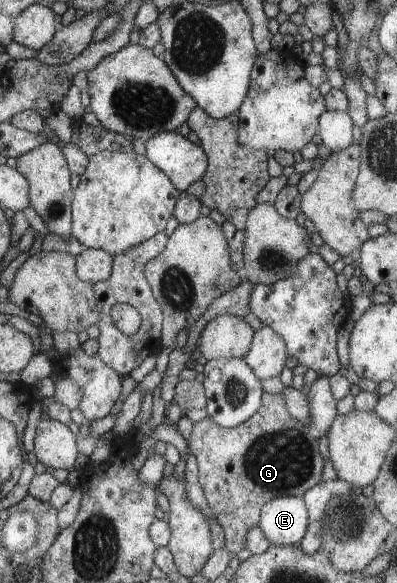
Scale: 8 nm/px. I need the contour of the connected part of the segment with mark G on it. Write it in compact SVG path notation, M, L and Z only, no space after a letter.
M264 392L260 409L236 427L218 425L210 416L194 423L189 445L197 459L199 483L210 509L224 530L225 548L232 555L247 547L248 533L259 527L261 509L266 503L278 496L303 496L316 483L322 481L324 459L318 453L318 441L308 439L306 433L306 425L290 415L282 392Z

